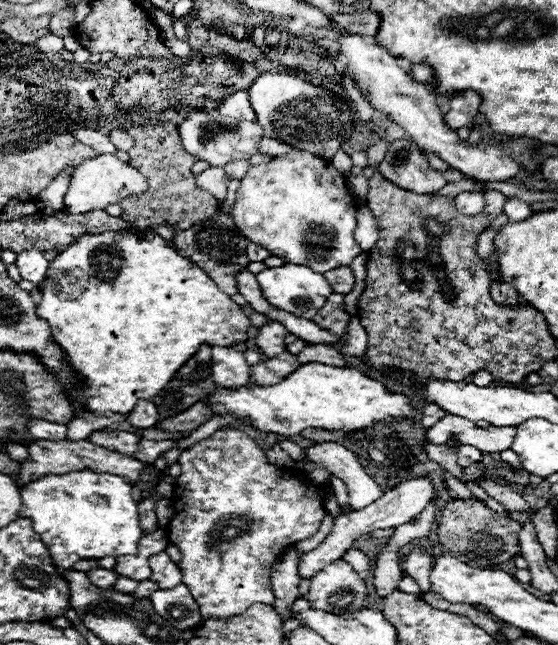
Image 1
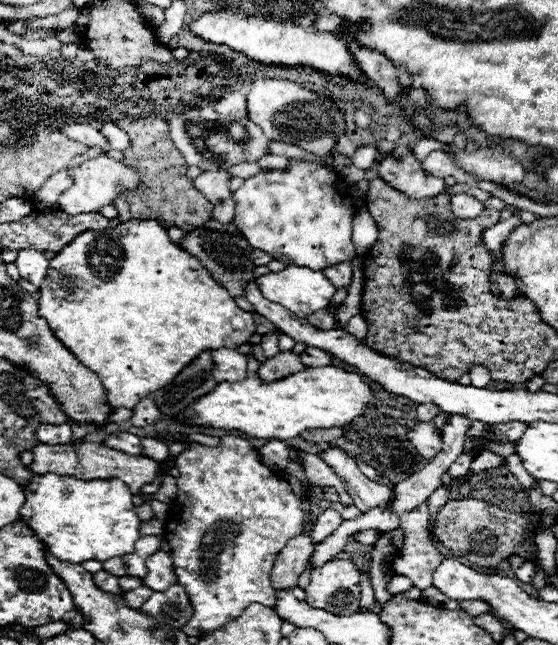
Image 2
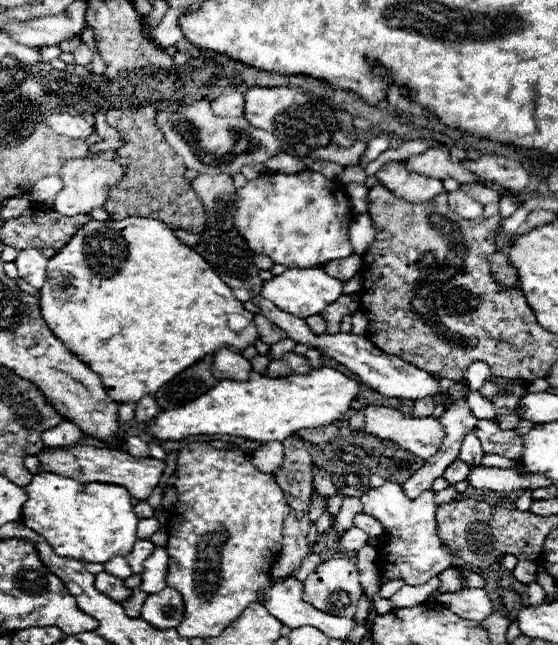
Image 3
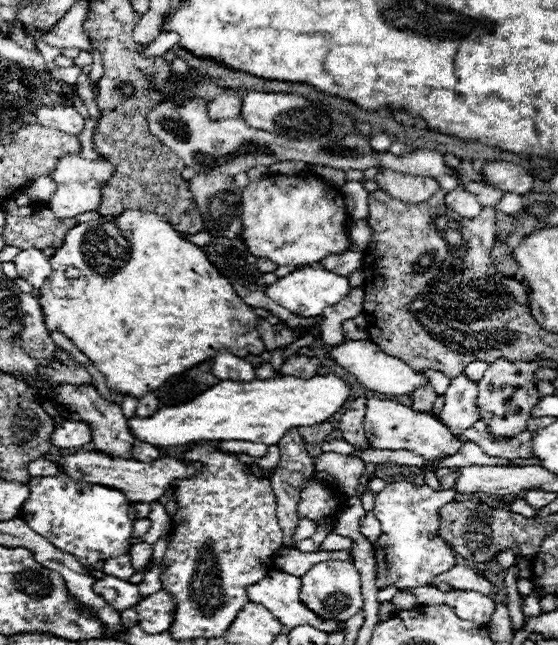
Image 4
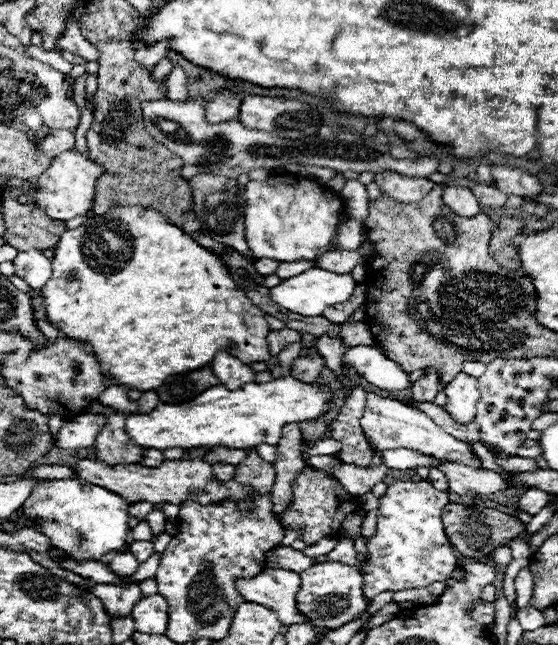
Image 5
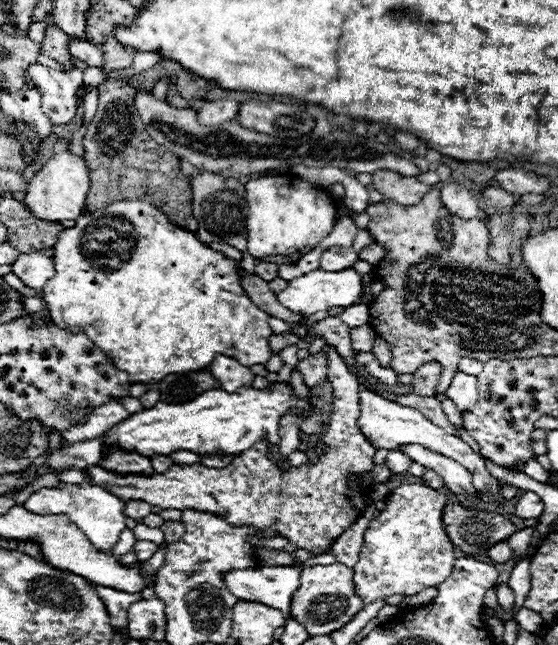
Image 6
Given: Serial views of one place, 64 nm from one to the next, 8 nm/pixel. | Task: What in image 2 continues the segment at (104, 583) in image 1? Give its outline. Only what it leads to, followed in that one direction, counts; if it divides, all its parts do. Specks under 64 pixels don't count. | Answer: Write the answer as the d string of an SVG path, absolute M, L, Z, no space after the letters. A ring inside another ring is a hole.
M104 570L96 572L96 574L94 574L94 584L96 584L100 590L104 590L104 592L124 594L124 590L122 590L120 584L118 584L118 578L116 578L114 574L110 574L110 572L104 572Z

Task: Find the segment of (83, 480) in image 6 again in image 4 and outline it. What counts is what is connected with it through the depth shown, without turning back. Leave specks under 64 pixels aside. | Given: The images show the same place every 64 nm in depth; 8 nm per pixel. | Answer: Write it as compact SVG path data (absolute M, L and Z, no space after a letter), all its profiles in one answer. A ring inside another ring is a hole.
M38 458L38 460L30 462L28 472L30 472L32 478L34 478L34 476L38 476L38 478L42 478L42 476L60 476L60 474L62 474L60 466L56 466L54 462L48 462L48 460L44 460L44 458Z

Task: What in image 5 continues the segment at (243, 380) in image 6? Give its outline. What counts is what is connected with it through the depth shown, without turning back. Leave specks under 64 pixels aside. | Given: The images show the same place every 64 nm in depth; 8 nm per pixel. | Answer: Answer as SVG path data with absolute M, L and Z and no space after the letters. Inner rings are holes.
M216 354L210 362L210 370L220 378L220 384L224 384L228 390L236 390L246 382L254 382L254 370L246 364L242 364L238 358L230 354Z

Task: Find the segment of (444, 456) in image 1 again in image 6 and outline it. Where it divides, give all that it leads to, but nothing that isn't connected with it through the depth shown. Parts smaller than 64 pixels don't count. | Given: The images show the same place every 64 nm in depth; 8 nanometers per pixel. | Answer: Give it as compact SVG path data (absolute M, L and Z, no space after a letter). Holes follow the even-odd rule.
M360 390L358 426L364 432L364 438L368 438L368 442L372 442L372 446L376 446L376 448L394 450L396 446L402 446L402 444L408 444L408 442L416 442L416 444L422 444L428 450L436 450L438 454L444 454L444 456L452 458L454 462L460 462L472 474L472 486L480 494L490 494L490 496L498 494L498 480L486 470L484 458L480 454L476 454L462 438L446 434L444 428L432 424L428 418L424 418L414 408L406 408L406 406L400 406L396 402L388 402L382 396L378 396L374 392L368 392L368 390Z

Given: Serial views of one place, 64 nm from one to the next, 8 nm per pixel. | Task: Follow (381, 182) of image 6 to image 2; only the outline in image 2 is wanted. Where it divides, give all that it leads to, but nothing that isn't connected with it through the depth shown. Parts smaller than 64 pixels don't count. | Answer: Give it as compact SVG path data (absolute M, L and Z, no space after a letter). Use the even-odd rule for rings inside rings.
M402 144L394 148L394 158L388 158L378 166L378 176L408 198L432 198L446 190L444 180L426 174L420 168L420 162Z

